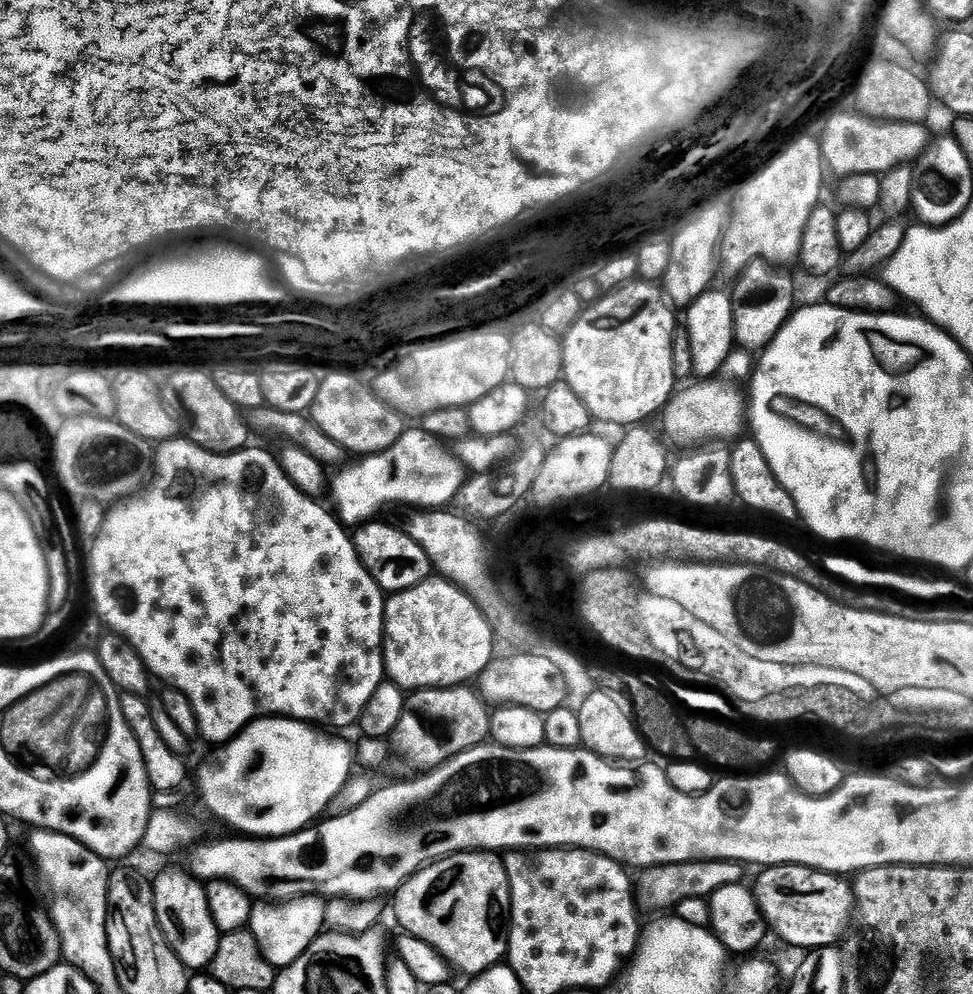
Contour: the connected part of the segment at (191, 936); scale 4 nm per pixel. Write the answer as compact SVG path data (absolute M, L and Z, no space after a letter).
M172 868L154 880L152 884L154 910L166 942L174 950L174 954L178 954L185 968L204 970L211 965L214 954L218 954L218 942L222 934L218 926L214 926L214 918L210 918L205 885L187 871L184 872Z

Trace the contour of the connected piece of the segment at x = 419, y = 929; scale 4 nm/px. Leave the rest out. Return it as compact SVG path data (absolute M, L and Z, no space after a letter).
M457 852L433 861L408 877L392 899L400 930L429 944L453 969L477 976L505 959L507 937L503 935L502 918L511 900L504 859L499 853Z

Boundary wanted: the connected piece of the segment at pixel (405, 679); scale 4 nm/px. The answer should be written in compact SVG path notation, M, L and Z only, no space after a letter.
M429 578L410 590L393 592L387 597L384 606L384 670L387 679L401 690L467 685L488 669L497 655L496 646L497 636L482 610L449 579Z

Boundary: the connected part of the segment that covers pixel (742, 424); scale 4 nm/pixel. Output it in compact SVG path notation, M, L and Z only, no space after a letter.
M704 378L701 384L692 384L689 388L681 387L668 401L662 413L664 419L663 435L673 440L676 444L688 444L684 446L700 446L705 442L732 442L741 435L746 428L746 396L739 392L735 383L727 379L712 380L716 378Z

